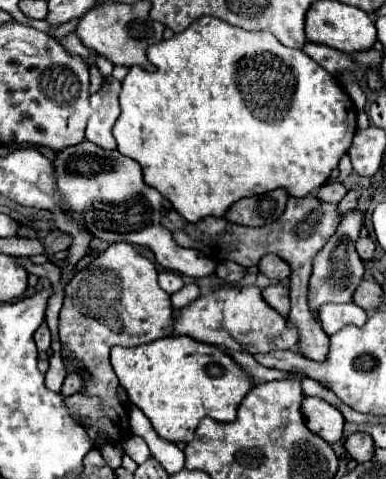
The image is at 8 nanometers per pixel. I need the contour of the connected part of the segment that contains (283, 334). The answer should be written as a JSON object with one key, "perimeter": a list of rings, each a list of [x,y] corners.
{"perimeter":[[[223,287],[197,297],[193,303],[179,309],[179,315],[173,319],[171,335],[187,335],[195,341],[229,351],[245,349],[251,355],[269,353],[273,349],[291,349],[297,343],[297,329],[289,327],[285,317],[263,303],[261,289],[257,287]]]}

